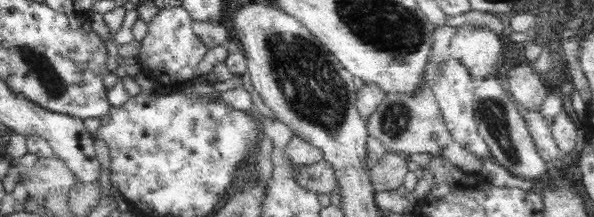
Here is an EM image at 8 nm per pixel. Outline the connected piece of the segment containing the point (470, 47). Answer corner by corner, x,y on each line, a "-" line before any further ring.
459,26
450,40
449,55
459,59
475,84
486,82
501,70
497,69
497,59
502,52
501,36
489,28

